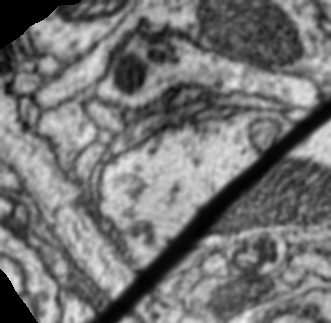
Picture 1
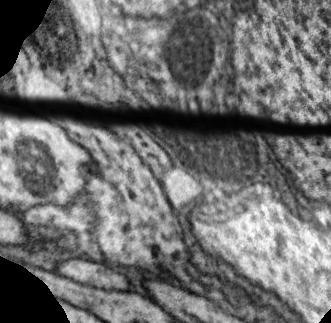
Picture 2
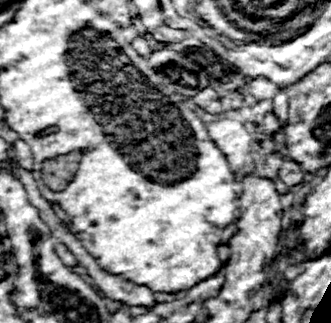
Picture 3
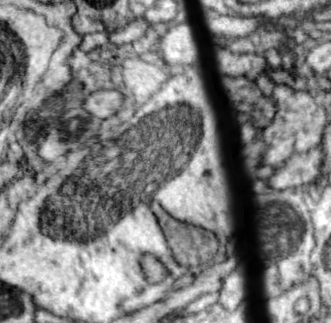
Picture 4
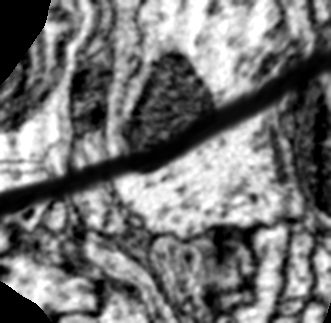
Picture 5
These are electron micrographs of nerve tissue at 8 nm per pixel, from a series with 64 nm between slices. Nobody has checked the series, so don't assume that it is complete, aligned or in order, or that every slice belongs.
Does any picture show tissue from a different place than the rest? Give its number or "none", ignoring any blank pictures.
2

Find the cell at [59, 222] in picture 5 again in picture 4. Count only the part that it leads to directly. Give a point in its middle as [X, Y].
[163, 11]

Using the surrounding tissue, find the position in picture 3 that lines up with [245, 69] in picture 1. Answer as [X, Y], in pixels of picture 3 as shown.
[15, 225]

